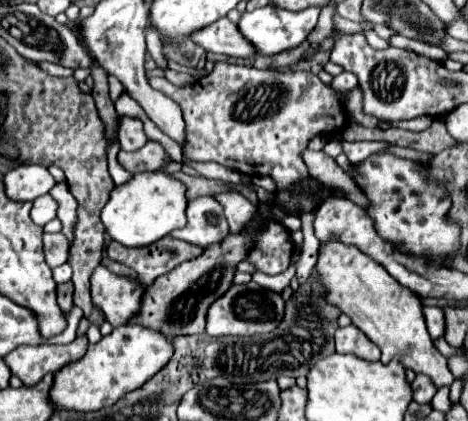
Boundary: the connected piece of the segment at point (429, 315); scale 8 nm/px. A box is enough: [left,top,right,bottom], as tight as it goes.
[425,306,445,340]

